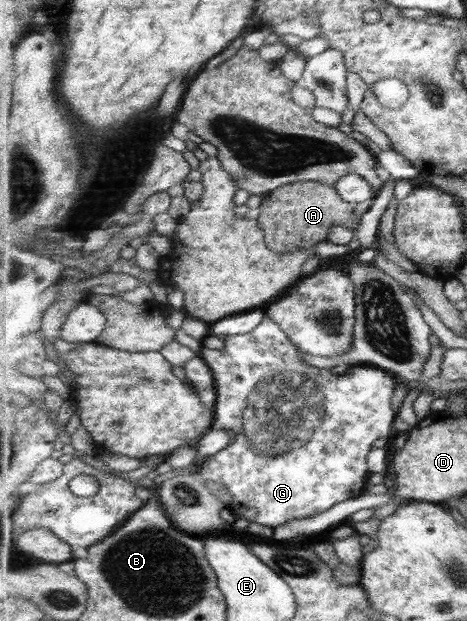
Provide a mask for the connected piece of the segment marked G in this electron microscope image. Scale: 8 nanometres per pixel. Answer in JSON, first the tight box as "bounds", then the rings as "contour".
{"bounds":[197,317,397,529],"contour":[[[265,317],[251,333],[245,335],[226,336],[224,339],[224,348],[222,350],[209,349],[205,346],[201,347],[198,355],[201,356],[207,365],[211,368],[215,380],[215,404],[213,411],[215,412],[215,423],[213,427],[220,428],[221,431],[232,432],[232,442],[219,454],[215,454],[208,459],[205,467],[197,469],[198,476],[205,480],[211,480],[221,483],[231,493],[232,500],[228,508],[235,511],[239,517],[245,517],[253,523],[259,523],[266,527],[277,529],[289,521],[297,521],[297,519],[307,519],[315,517],[325,511],[329,511],[331,507],[337,506],[337,503],[346,499],[355,499],[365,494],[365,487],[368,485],[368,479],[371,472],[369,471],[368,455],[375,447],[377,439],[386,439],[393,431],[394,421],[397,419],[397,412],[393,409],[393,395],[395,395],[396,377],[390,373],[369,365],[359,365],[347,368],[345,374],[335,374],[329,369],[320,368],[313,364],[308,364],[303,358],[303,353],[288,337],[286,331],[275,320]]]}

